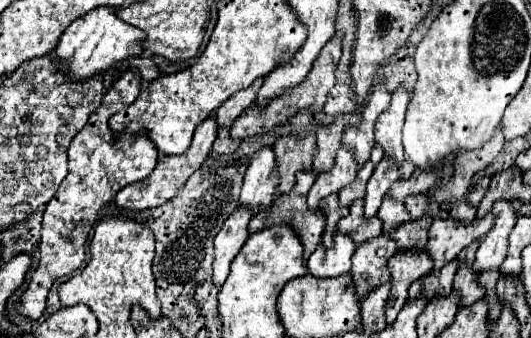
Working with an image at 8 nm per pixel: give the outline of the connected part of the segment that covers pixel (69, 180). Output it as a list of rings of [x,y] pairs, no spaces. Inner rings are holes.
[[[131,69],[125,71],[103,95],[103,101],[97,109],[97,113],[103,117],[91,113],[89,123],[73,139],[69,147],[69,175],[59,185],[57,195],[53,195],[43,215],[41,245],[39,245],[41,263],[31,279],[29,289],[21,297],[21,307],[19,307],[21,315],[29,319],[39,319],[43,315],[51,285],[59,277],[77,271],[85,261],[85,243],[93,229],[93,223],[97,221],[99,209],[107,205],[125,185],[143,181],[155,169],[159,151],[145,135],[145,131],[137,135],[123,135],[121,139],[117,139],[117,135],[107,125],[107,119],[110,119],[111,115],[115,115],[119,109],[128,107],[137,99],[139,89],[141,89],[141,79],[135,73],[131,73]]]

